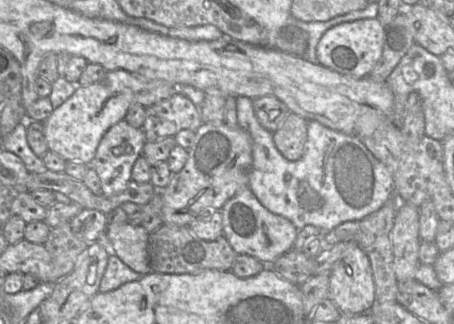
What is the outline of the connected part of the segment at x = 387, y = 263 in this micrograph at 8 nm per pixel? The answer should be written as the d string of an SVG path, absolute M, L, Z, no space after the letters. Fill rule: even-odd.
M394 194L394 196L376 212L361 220L344 222L328 232L324 231L324 235L321 237L325 246L333 246L341 242L353 241L367 254L373 273L375 299L379 303L397 303L398 281L394 271L391 230L399 206L400 201L397 195Z

